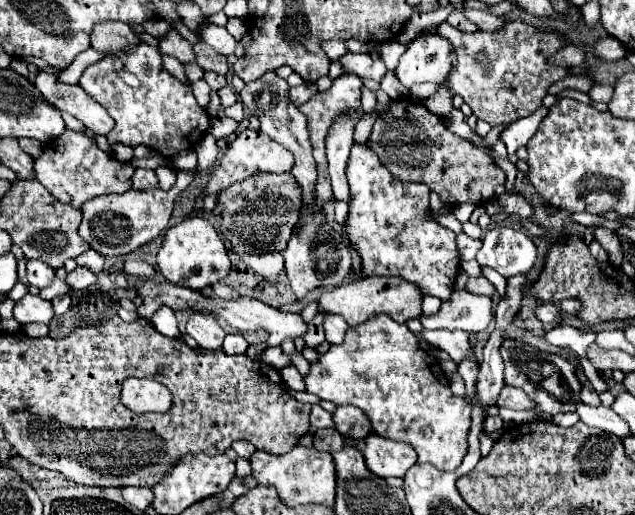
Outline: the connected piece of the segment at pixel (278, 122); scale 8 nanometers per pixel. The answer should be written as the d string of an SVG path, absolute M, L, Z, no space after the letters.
M269 70L261 78L253 80L239 92L243 104L249 108L253 116L259 118L261 130L271 136L275 142L283 144L291 154L295 156L295 166L291 174L297 178L303 190L303 208L309 208L313 202L313 186L317 180L317 170L315 170L315 160L311 156L311 142L309 142L309 132L307 132L307 118L299 112L299 108L289 100L289 84L285 78L277 76L277 72Z

